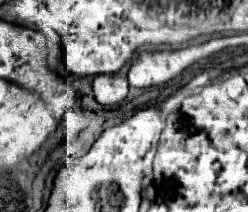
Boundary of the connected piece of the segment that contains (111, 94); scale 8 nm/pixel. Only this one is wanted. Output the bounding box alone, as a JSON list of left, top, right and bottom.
[93,74,129,106]

